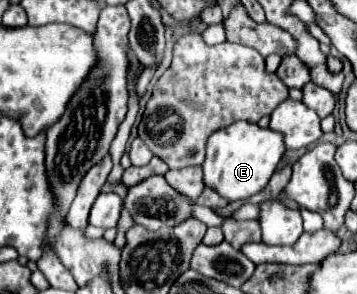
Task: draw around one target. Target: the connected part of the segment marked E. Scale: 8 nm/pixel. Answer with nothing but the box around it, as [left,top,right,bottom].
[202,121,286,201]

